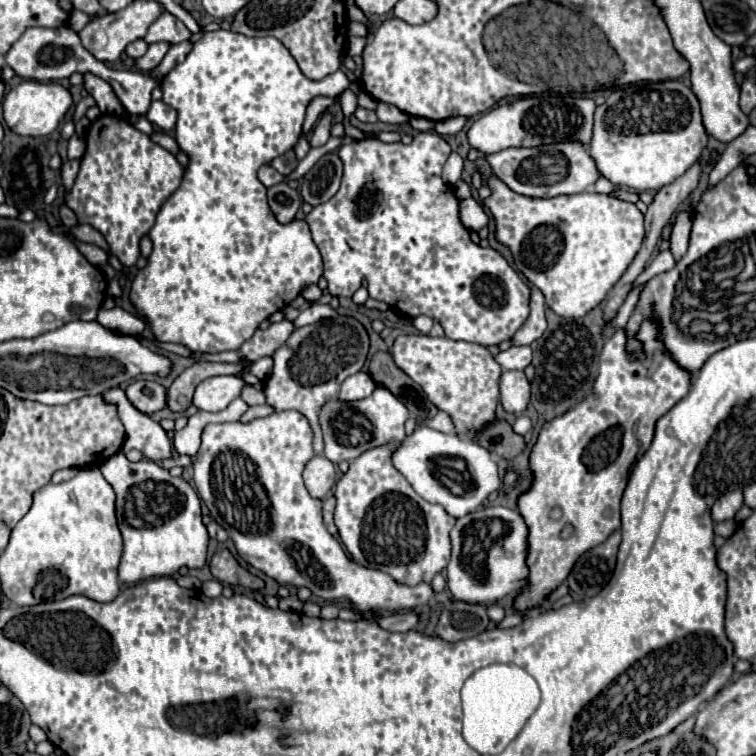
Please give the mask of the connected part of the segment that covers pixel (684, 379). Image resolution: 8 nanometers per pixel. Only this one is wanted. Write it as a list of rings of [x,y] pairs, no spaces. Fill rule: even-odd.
[[[643,322],[641,330],[637,334],[637,340],[643,342],[643,348],[647,352],[645,360],[633,360],[625,352],[625,332],[617,330],[603,346],[603,352],[599,356],[599,376],[593,386],[593,394],[589,394],[583,402],[567,410],[563,416],[547,422],[539,438],[529,454],[529,468],[533,472],[531,488],[517,498],[517,510],[523,516],[529,536],[527,536],[527,584],[525,588],[515,596],[513,608],[517,612],[525,612],[531,608],[539,608],[555,588],[559,588],[571,568],[575,566],[577,558],[593,548],[595,544],[601,544],[607,540],[607,536],[615,530],[619,530],[619,502],[623,496],[623,490],[627,486],[631,466],[637,460],[639,454],[639,440],[635,436],[643,436],[643,452],[649,448],[655,432],[655,422],[669,412],[687,392],[691,384],[691,376],[679,368],[671,356],[665,352],[663,344],[657,340],[657,324],[655,322]],[[565,524],[573,524],[575,534],[573,538],[559,538],[559,532]]]

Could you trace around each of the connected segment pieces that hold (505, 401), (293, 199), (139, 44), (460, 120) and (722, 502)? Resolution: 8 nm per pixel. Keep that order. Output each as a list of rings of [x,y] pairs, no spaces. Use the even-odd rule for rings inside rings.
[[[505,370],[499,380],[501,390],[501,406],[505,412],[519,414],[529,404],[529,384],[523,370]]]
[[[287,182],[275,184],[271,188],[267,188],[267,198],[269,198],[269,208],[273,210],[275,218],[281,224],[287,224],[295,218],[299,206],[301,206],[301,194],[293,188],[287,186]]]
[[[135,40],[135,42],[131,42],[127,48],[125,48],[125,54],[129,56],[129,58],[139,58],[139,56],[143,56],[147,52],[147,42],[145,40]]]
[[[464,116],[441,120],[438,122],[438,133],[445,136],[456,134],[463,129],[468,120],[469,119]]]
[[[733,490],[723,494],[715,504],[713,504],[713,520],[715,522],[723,522],[723,520],[731,520],[735,518],[737,510],[743,506],[743,492],[741,490]]]

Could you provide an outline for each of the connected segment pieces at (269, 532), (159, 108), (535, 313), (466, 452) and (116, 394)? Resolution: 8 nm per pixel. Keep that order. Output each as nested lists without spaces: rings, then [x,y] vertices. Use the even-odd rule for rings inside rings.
[[[297,410],[275,412],[267,418],[255,418],[251,422],[229,422],[229,424],[209,424],[203,430],[203,442],[195,456],[195,488],[199,498],[211,510],[213,520],[223,526],[235,542],[239,556],[253,568],[265,572],[279,584],[293,584],[309,588],[317,598],[339,600],[347,598],[361,614],[369,614],[371,608],[381,610],[411,610],[425,606],[433,598],[433,588],[429,584],[407,586],[395,582],[385,572],[363,568],[351,560],[343,546],[327,532],[321,516],[321,500],[315,500],[301,478],[303,466],[315,456],[311,448],[313,432],[309,422]]]
[[[157,100],[157,102],[151,104],[151,108],[149,108],[149,112],[147,112],[145,118],[151,124],[155,124],[157,128],[161,128],[163,132],[173,132],[175,120],[177,120],[177,112],[171,106],[163,104],[163,100]]]
[[[529,284],[529,288],[531,288],[531,312],[529,312],[529,318],[525,320],[523,328],[519,328],[519,332],[513,336],[513,340],[511,340],[513,344],[531,344],[547,328],[547,322],[545,322],[545,298],[539,292],[539,288],[535,288],[531,284]]]
[[[417,426],[413,434],[405,436],[391,460],[423,500],[441,504],[453,518],[477,510],[501,484],[497,464],[489,450],[477,446],[473,440],[463,440],[457,434],[443,434],[429,426]]]
[[[109,388],[107,392],[101,394],[105,404],[115,404],[119,412],[119,420],[125,426],[125,442],[123,442],[123,452],[129,452],[131,448],[137,448],[143,452],[145,458],[149,460],[163,460],[171,456],[171,440],[167,438],[165,430],[151,420],[147,414],[139,412],[125,396],[121,388]]]

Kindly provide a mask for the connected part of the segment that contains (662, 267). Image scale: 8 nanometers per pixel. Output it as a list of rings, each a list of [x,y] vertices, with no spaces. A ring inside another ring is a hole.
[[[665,250],[665,252],[659,252],[653,260],[649,260],[647,262],[647,266],[645,266],[645,270],[637,276],[637,280],[633,282],[633,288],[637,288],[639,284],[645,284],[649,278],[653,278],[655,274],[661,274],[661,272],[667,272],[667,270],[671,270],[675,266],[675,258],[671,256],[671,252],[669,250]]]

